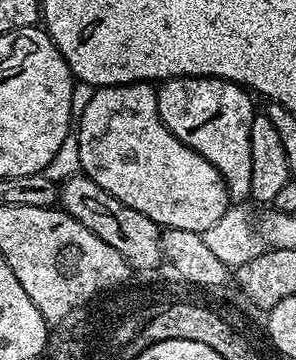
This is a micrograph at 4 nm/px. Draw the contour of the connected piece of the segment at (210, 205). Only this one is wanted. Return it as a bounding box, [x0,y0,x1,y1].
[76,83,231,233]

